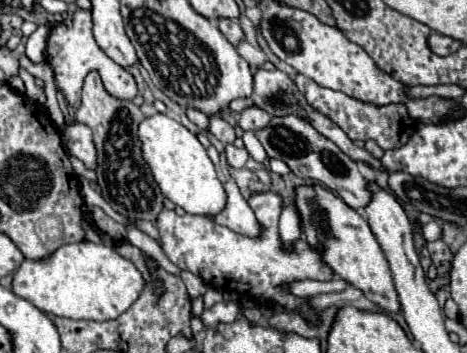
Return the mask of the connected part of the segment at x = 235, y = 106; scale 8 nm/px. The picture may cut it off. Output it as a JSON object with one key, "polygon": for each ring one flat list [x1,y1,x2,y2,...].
{"polygon":[[257,70,253,94,249,98,233,100,229,108,241,113,251,105,267,110,271,116,295,114,309,120,315,128,321,126,321,114,309,106,295,82,281,70]]}

